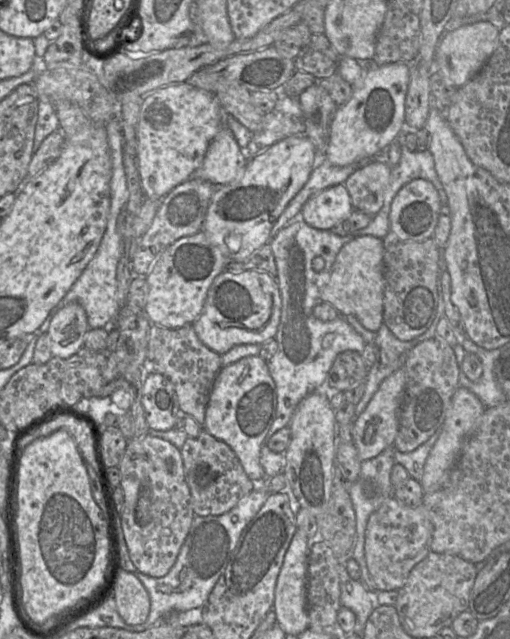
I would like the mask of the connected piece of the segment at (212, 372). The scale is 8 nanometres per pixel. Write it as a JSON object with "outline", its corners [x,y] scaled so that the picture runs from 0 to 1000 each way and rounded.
{"outline":[[[298,509],[292,516],[288,559],[280,571],[290,584],[318,585],[337,598],[353,642],[398,668],[412,613],[435,570],[433,556],[390,532],[378,509],[341,515]]]}

